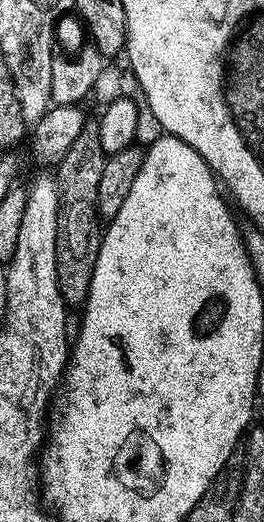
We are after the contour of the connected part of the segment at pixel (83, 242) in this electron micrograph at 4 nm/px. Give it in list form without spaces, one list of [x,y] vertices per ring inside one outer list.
[[[89,120],[83,132],[79,132],[79,136],[71,143],[71,148],[67,148],[67,156],[63,156],[63,160],[55,167],[59,196],[55,276],[59,280],[59,292],[69,308],[84,307],[91,288],[91,276],[95,276],[97,248],[103,233],[102,219],[97,217],[97,193],[106,157],[99,142],[97,122]]]

